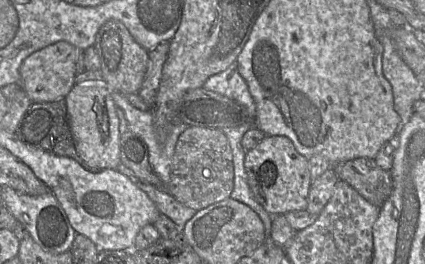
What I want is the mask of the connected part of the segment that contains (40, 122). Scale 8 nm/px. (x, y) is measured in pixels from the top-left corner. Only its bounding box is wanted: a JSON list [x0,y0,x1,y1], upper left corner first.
[16,99,90,169]

